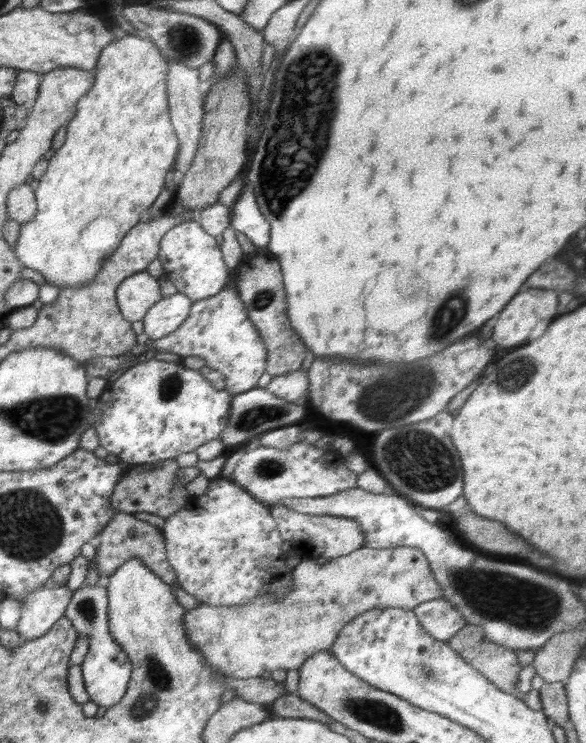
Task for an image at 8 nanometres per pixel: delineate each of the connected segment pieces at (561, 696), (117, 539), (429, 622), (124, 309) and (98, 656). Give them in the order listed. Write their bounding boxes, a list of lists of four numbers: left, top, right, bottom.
[[538,682,569,727],[95,512,176,585],[412,596,468,642],[116,271,162,321],[64,583,132,708]]

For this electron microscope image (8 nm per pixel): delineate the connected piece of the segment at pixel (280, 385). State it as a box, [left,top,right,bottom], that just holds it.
[265,369,309,406]

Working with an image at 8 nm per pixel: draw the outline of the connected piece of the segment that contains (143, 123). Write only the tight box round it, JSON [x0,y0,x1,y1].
[13,33,178,288]

